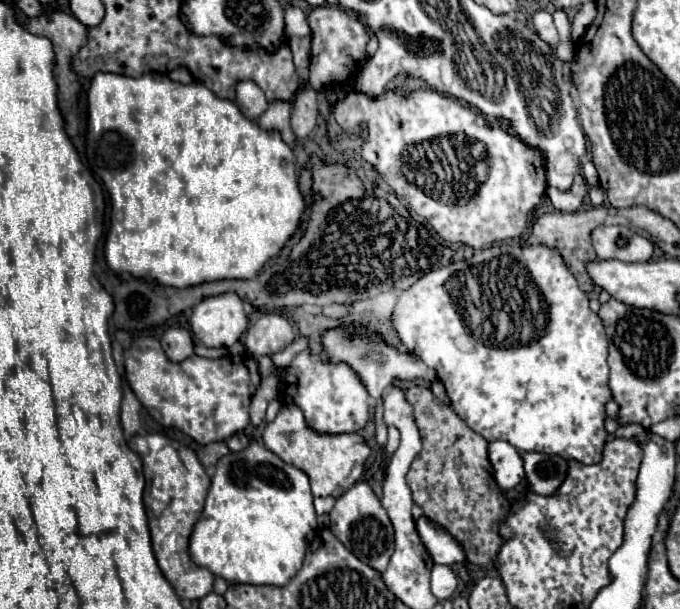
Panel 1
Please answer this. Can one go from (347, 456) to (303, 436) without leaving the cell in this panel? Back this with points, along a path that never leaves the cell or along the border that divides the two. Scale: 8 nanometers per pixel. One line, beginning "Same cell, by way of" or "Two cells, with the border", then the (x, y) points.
Same cell, by way of (346, 458), (327, 445)

